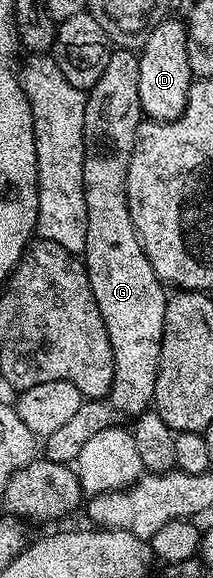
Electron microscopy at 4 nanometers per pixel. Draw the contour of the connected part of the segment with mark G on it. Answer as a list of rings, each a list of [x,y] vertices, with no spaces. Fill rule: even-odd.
[[[113,48],[110,59],[106,63],[106,71],[102,71],[102,79],[98,79],[98,83],[94,83],[94,87],[86,93],[88,102],[84,120],[84,166],[82,167],[86,195],[86,247],[82,260],[84,266],[88,268],[90,287],[94,291],[94,299],[102,315],[102,323],[106,323],[106,335],[110,335],[110,347],[114,351],[114,383],[108,396],[101,397],[99,401],[88,401],[64,426],[58,427],[58,431],[49,435],[46,439],[46,445],[48,445],[46,457],[49,461],[75,462],[78,451],[82,451],[82,443],[86,443],[90,435],[103,429],[123,426],[139,417],[152,405],[164,330],[162,319],[166,315],[168,297],[166,292],[164,293],[165,286],[159,275],[154,271],[154,267],[150,267],[150,259],[144,253],[144,245],[130,219],[128,206],[126,179],[130,167],[130,155],[134,151],[136,142],[136,132],[142,120],[138,99],[139,66],[139,56],[133,50]]]

